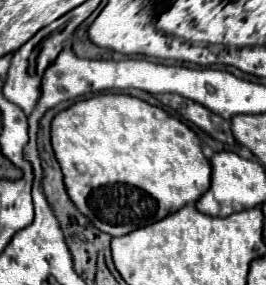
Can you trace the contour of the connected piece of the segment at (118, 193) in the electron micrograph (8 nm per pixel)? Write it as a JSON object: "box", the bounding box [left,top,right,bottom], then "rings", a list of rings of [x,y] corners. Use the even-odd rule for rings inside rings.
{"box":[52,95,212,237],"rings":[[[96,95],[60,111],[52,121],[52,147],[62,167],[70,199],[94,227],[112,237],[158,223],[184,205],[196,203],[210,189],[212,167],[202,153],[200,137],[182,119],[132,95]]]}

